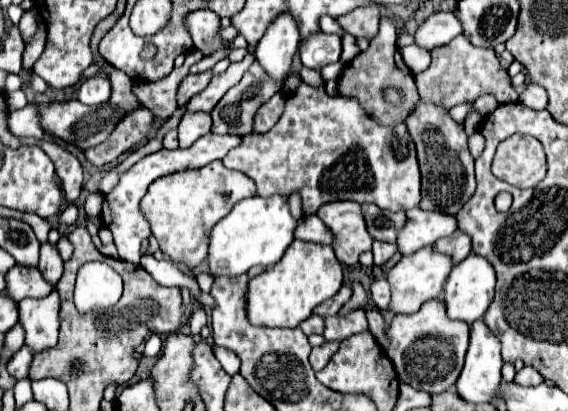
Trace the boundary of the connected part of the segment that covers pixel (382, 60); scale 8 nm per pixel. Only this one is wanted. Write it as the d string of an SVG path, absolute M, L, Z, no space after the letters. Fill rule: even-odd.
M383 16L383 18L381 18L379 34L371 40L371 48L365 50L365 52L361 52L361 54L357 54L357 56L343 68L343 74L341 74L341 80L339 80L339 94L355 96L355 98L361 102L361 106L363 106L373 118L377 118L381 124L405 122L407 114L411 112L411 108L415 106L415 102L417 102L417 98L419 98L417 88L415 88L413 74L409 76L409 68L407 68L407 64L403 62L395 40L397 40L395 20L393 20L391 16ZM387 88L395 88L395 90L401 92L401 94L409 94L409 108L389 104L389 102L385 100L385 90L387 90Z

